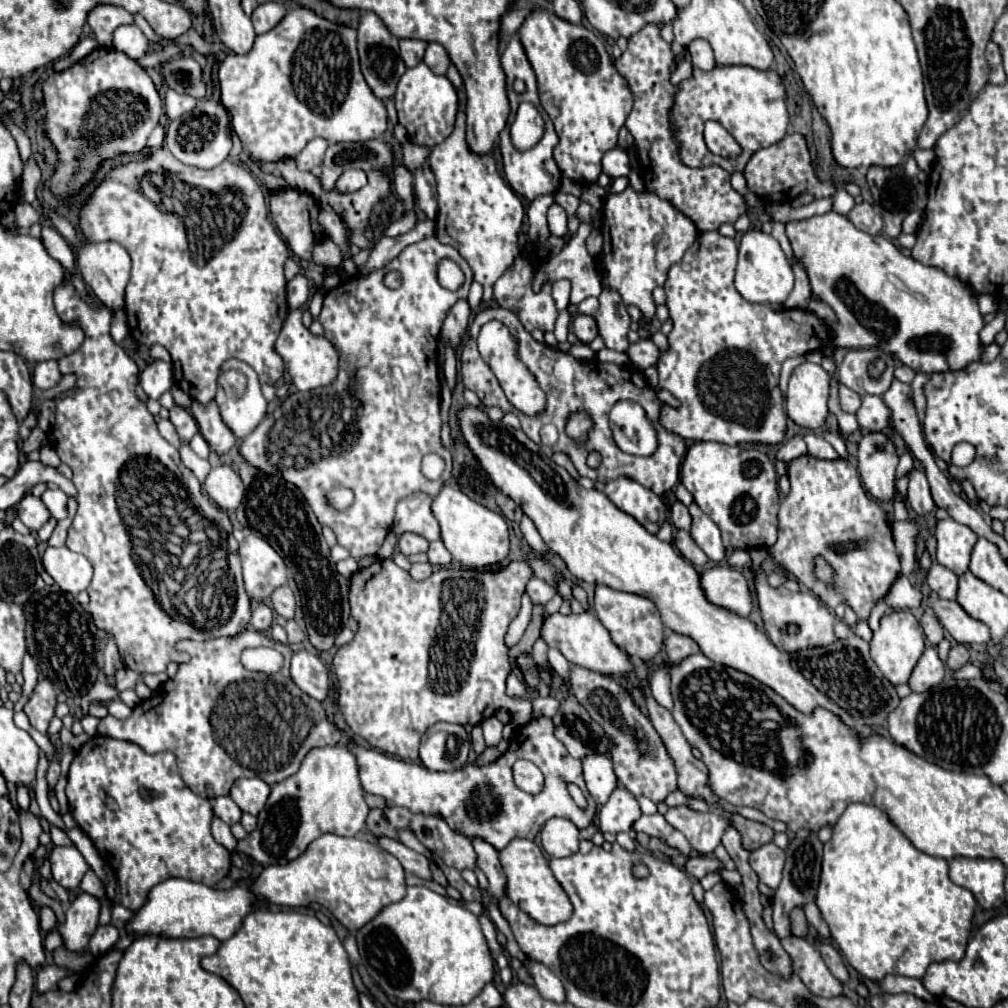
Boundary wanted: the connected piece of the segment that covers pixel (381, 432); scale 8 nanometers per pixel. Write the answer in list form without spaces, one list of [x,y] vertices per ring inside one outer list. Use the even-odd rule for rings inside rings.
[[[423,238],[413,246],[407,246],[391,264],[369,274],[369,276],[351,276],[341,282],[341,288],[331,288],[323,300],[323,310],[319,316],[321,326],[325,328],[325,338],[339,352],[339,376],[337,380],[321,388],[321,392],[297,394],[287,402],[295,402],[293,410],[283,408],[281,414],[267,414],[265,420],[239,442],[241,458],[253,468],[279,474],[287,482],[297,484],[315,512],[321,526],[329,526],[337,542],[349,550],[355,560],[363,560],[367,556],[377,556],[387,532],[393,526],[395,506],[401,498],[425,492],[435,496],[443,482],[451,476],[451,452],[441,442],[441,384],[439,384],[439,362],[437,362],[437,338],[441,326],[453,308],[453,302],[467,298],[469,286],[473,282],[473,272],[469,264],[453,246],[445,246],[437,242],[437,238]],[[441,258],[453,258],[461,270],[465,272],[465,284],[457,292],[445,290],[437,282],[437,262]],[[397,270],[401,274],[401,286],[391,290],[383,284],[387,272]],[[429,452],[439,454],[445,460],[445,472],[439,480],[427,480],[421,472],[421,458]],[[335,488],[351,488],[355,492],[355,500],[347,510],[335,510],[327,494]]]

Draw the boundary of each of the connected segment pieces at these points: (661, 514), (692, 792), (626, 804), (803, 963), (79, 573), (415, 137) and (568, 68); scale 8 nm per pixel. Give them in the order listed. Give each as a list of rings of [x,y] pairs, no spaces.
[[[627,476],[609,480],[605,484],[605,494],[619,510],[633,516],[651,534],[657,534],[661,524],[667,520],[667,512],[661,498],[653,494],[653,490],[641,486]]]
[[[643,684],[641,692],[645,694],[645,708],[647,708],[647,712],[649,712],[649,720],[653,722],[653,726],[655,726],[655,730],[659,732],[661,740],[665,742],[671,758],[675,760],[677,774],[679,774],[679,790],[681,790],[683,794],[687,794],[687,796],[703,798],[703,800],[709,802],[709,804],[719,802],[717,794],[713,794],[713,790],[709,790],[709,770],[705,770],[705,762],[701,762],[699,758],[695,758],[695,756],[691,754],[691,746],[689,746],[689,742],[685,742],[685,736],[681,734],[681,728],[677,726],[677,722],[673,722],[671,712],[669,712],[667,708],[663,708],[661,704],[657,704],[657,700],[655,700],[653,694],[651,694],[649,684]]]
[[[617,788],[607,804],[601,806],[599,810],[599,830],[611,832],[611,834],[619,834],[619,832],[629,832],[633,822],[641,816],[639,804],[637,800],[625,790],[625,788]]]
[[[789,936],[783,940],[783,948],[793,960],[795,974],[805,982],[805,986],[823,998],[841,996],[843,984],[827,970],[825,962],[821,960],[819,952],[807,938]]]
[[[49,546],[43,554],[43,566],[57,586],[65,592],[71,592],[73,596],[77,596],[81,590],[87,590],[93,576],[91,562],[83,554],[71,552],[67,546]]]
[[[419,62],[413,68],[407,68],[407,72],[401,76],[397,90],[395,90],[395,104],[399,122],[405,124],[409,132],[409,140],[419,146],[427,146],[433,150],[437,144],[441,144],[455,126],[455,114],[459,108],[459,98],[455,86],[449,82],[447,76],[433,74],[425,62]]]
[[[537,8],[531,16],[527,16],[523,26],[519,28],[519,36],[521,36],[521,44],[535,70],[535,76],[537,76],[541,106],[553,120],[557,136],[559,136],[559,144],[553,150],[553,158],[555,158],[557,166],[561,168],[561,172],[565,176],[569,176],[575,182],[597,182],[597,178],[601,174],[603,152],[617,146],[619,128],[623,126],[627,112],[633,106],[629,84],[615,70],[611,56],[607,54],[603,42],[591,30],[569,24],[569,22],[557,18],[549,10]]]

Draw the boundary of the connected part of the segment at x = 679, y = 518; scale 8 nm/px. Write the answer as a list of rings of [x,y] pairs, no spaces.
[[[675,502],[671,506],[671,522],[675,524],[675,528],[691,530],[691,514],[689,514],[687,506],[683,506],[681,502]]]

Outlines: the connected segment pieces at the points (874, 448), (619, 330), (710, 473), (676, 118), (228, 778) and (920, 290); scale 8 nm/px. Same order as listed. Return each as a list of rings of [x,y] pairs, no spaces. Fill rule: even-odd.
[[[863,432],[859,442],[857,466],[867,492],[879,502],[893,502],[895,498],[895,470],[899,456],[893,442],[883,432]]]
[[[603,288],[599,296],[599,314],[595,316],[599,336],[605,340],[605,346],[617,352],[627,352],[629,340],[627,332],[631,328],[631,316],[615,290]]]
[[[695,442],[683,460],[681,466],[681,484],[693,494],[695,504],[719,526],[725,548],[769,548],[777,540],[777,510],[779,510],[779,492],[777,492],[777,472],[773,460],[759,452],[747,450],[741,446],[729,446],[721,442]]]
[[[695,66],[693,68],[693,76],[683,80],[677,86],[673,108],[669,112],[669,120],[671,120],[671,130],[675,132],[675,140],[679,142],[679,158],[681,158],[681,162],[685,166],[691,166],[691,168],[721,166],[723,170],[729,170],[729,174],[743,172],[745,164],[749,162],[749,158],[757,150],[767,148],[771,144],[777,144],[787,134],[789,116],[787,116],[786,91],[783,88],[782,78],[779,78],[779,74],[773,72],[773,70],[757,70],[757,68],[751,68],[751,66],[715,66],[709,72],[697,70],[697,66]],[[707,120],[717,120],[741,144],[743,154],[739,158],[735,158],[735,160],[717,158],[715,154],[711,154],[707,150],[705,140],[703,140],[703,124]]]
[[[249,626],[245,632],[233,638],[213,638],[213,640],[179,640],[177,650],[187,650],[193,658],[185,664],[179,664],[177,674],[167,680],[163,686],[155,690],[155,694],[143,702],[139,702],[131,716],[125,720],[117,720],[107,716],[99,722],[97,734],[109,736],[117,740],[127,740],[141,746],[147,754],[155,754],[161,750],[171,750],[177,756],[177,766],[183,782],[203,798],[219,798],[227,796],[233,782],[239,778],[261,778],[267,784],[277,784],[299,770],[301,760],[309,750],[319,746],[335,746],[341,740],[341,730],[329,722],[321,702],[309,698],[289,674],[289,662],[293,650],[287,644],[275,642],[259,630]],[[245,646],[273,646],[285,656],[285,664],[277,674],[259,674],[249,672],[241,664],[241,652]]]
[[[837,212],[787,222],[787,238],[793,246],[793,254],[801,256],[801,262],[805,264],[813,294],[825,300],[837,316],[833,322],[825,320],[831,332],[831,346],[879,348],[893,354],[901,364],[923,374],[959,372],[965,366],[981,360],[985,348],[979,332],[983,330],[985,320],[977,306],[977,294],[961,280],[947,276],[939,268],[923,266],[909,256],[903,256],[891,240],[881,234],[871,236],[857,230],[847,216]]]

